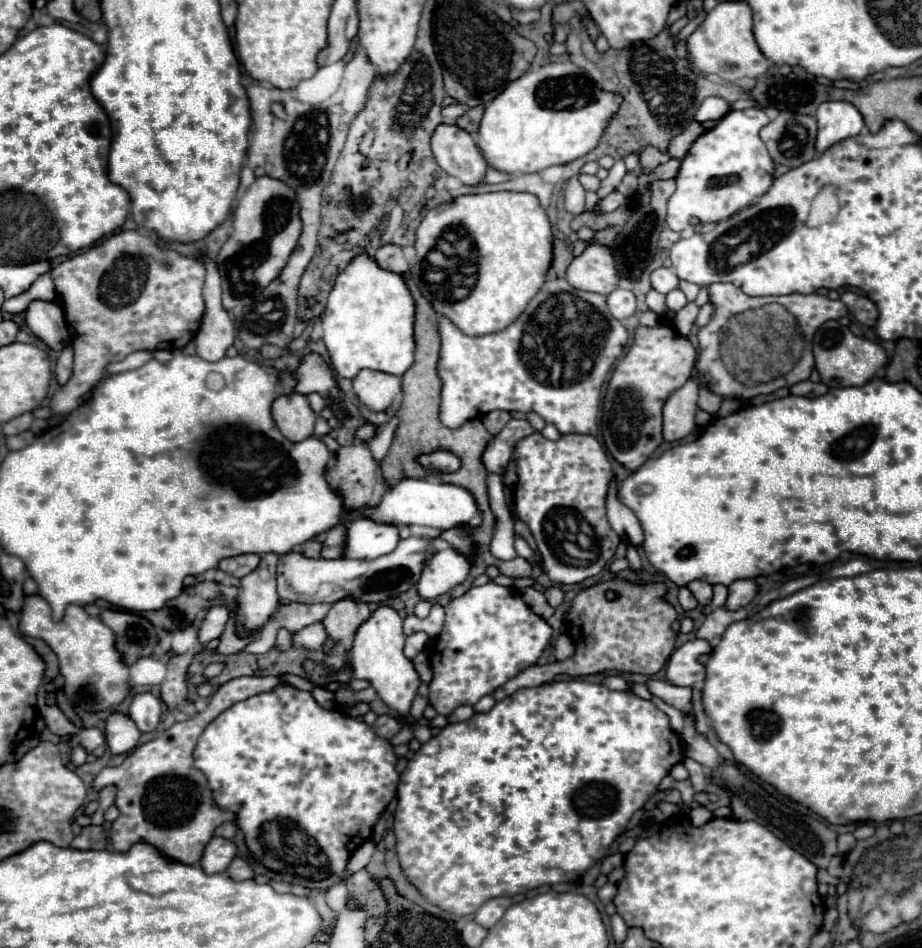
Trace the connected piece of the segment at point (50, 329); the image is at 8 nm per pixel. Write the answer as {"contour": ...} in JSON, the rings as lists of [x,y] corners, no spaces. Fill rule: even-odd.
{"contour":[[[33,300],[25,312],[25,320],[29,330],[43,340],[51,350],[63,350],[65,342],[69,342],[69,332],[65,324],[65,316],[61,308],[53,302]]]}

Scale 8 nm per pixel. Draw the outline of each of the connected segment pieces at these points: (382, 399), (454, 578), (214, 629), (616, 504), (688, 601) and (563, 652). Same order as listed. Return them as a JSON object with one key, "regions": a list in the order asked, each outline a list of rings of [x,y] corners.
{"regions":[[[[361,370],[353,380],[353,390],[359,400],[367,402],[371,412],[383,412],[401,394],[401,378],[377,370]]],[[[455,548],[439,550],[433,560],[429,560],[429,568],[421,574],[421,580],[417,582],[417,590],[421,598],[435,600],[437,596],[453,590],[457,584],[461,584],[471,570],[469,560],[459,554]]],[[[213,606],[207,612],[207,616],[205,616],[205,620],[203,620],[201,628],[199,628],[199,642],[201,644],[207,644],[207,642],[221,636],[231,610],[233,610],[233,606]]],[[[615,482],[609,486],[609,496],[607,496],[607,518],[611,528],[627,540],[631,546],[639,548],[643,546],[643,528],[637,520],[637,516],[617,500],[617,488]]],[[[681,586],[681,588],[679,588],[679,604],[683,606],[683,610],[693,610],[693,608],[697,608],[697,600],[695,600],[695,596],[689,592],[687,586]]],[[[561,634],[557,638],[557,644],[555,644],[555,658],[557,660],[565,660],[565,658],[571,658],[575,652],[575,646],[571,642],[571,638],[567,634]]]]}

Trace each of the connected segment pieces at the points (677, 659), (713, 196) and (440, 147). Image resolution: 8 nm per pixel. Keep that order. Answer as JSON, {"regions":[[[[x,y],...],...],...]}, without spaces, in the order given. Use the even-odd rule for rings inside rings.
{"regions":[[[[689,640],[683,646],[679,646],[665,670],[667,670],[667,682],[673,686],[693,686],[697,682],[705,680],[705,666],[699,664],[701,654],[709,654],[711,644],[707,640]]],[[[761,108],[737,110],[725,114],[715,128],[703,132],[693,142],[681,160],[677,188],[667,202],[665,224],[673,232],[689,228],[691,218],[697,218],[699,224],[721,222],[767,192],[773,182],[773,160],[759,138],[759,130],[765,124],[769,124],[769,118]]],[[[441,124],[433,134],[433,154],[437,164],[457,180],[467,186],[477,186],[483,182],[489,166],[481,150],[475,146],[471,134],[463,132],[459,126]]]]}

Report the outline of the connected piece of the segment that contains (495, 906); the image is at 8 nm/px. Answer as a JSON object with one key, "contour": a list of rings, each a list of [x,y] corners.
{"contour":[[[493,898],[485,902],[477,912],[475,912],[475,922],[481,924],[483,928],[491,928],[511,906],[511,898]]]}

